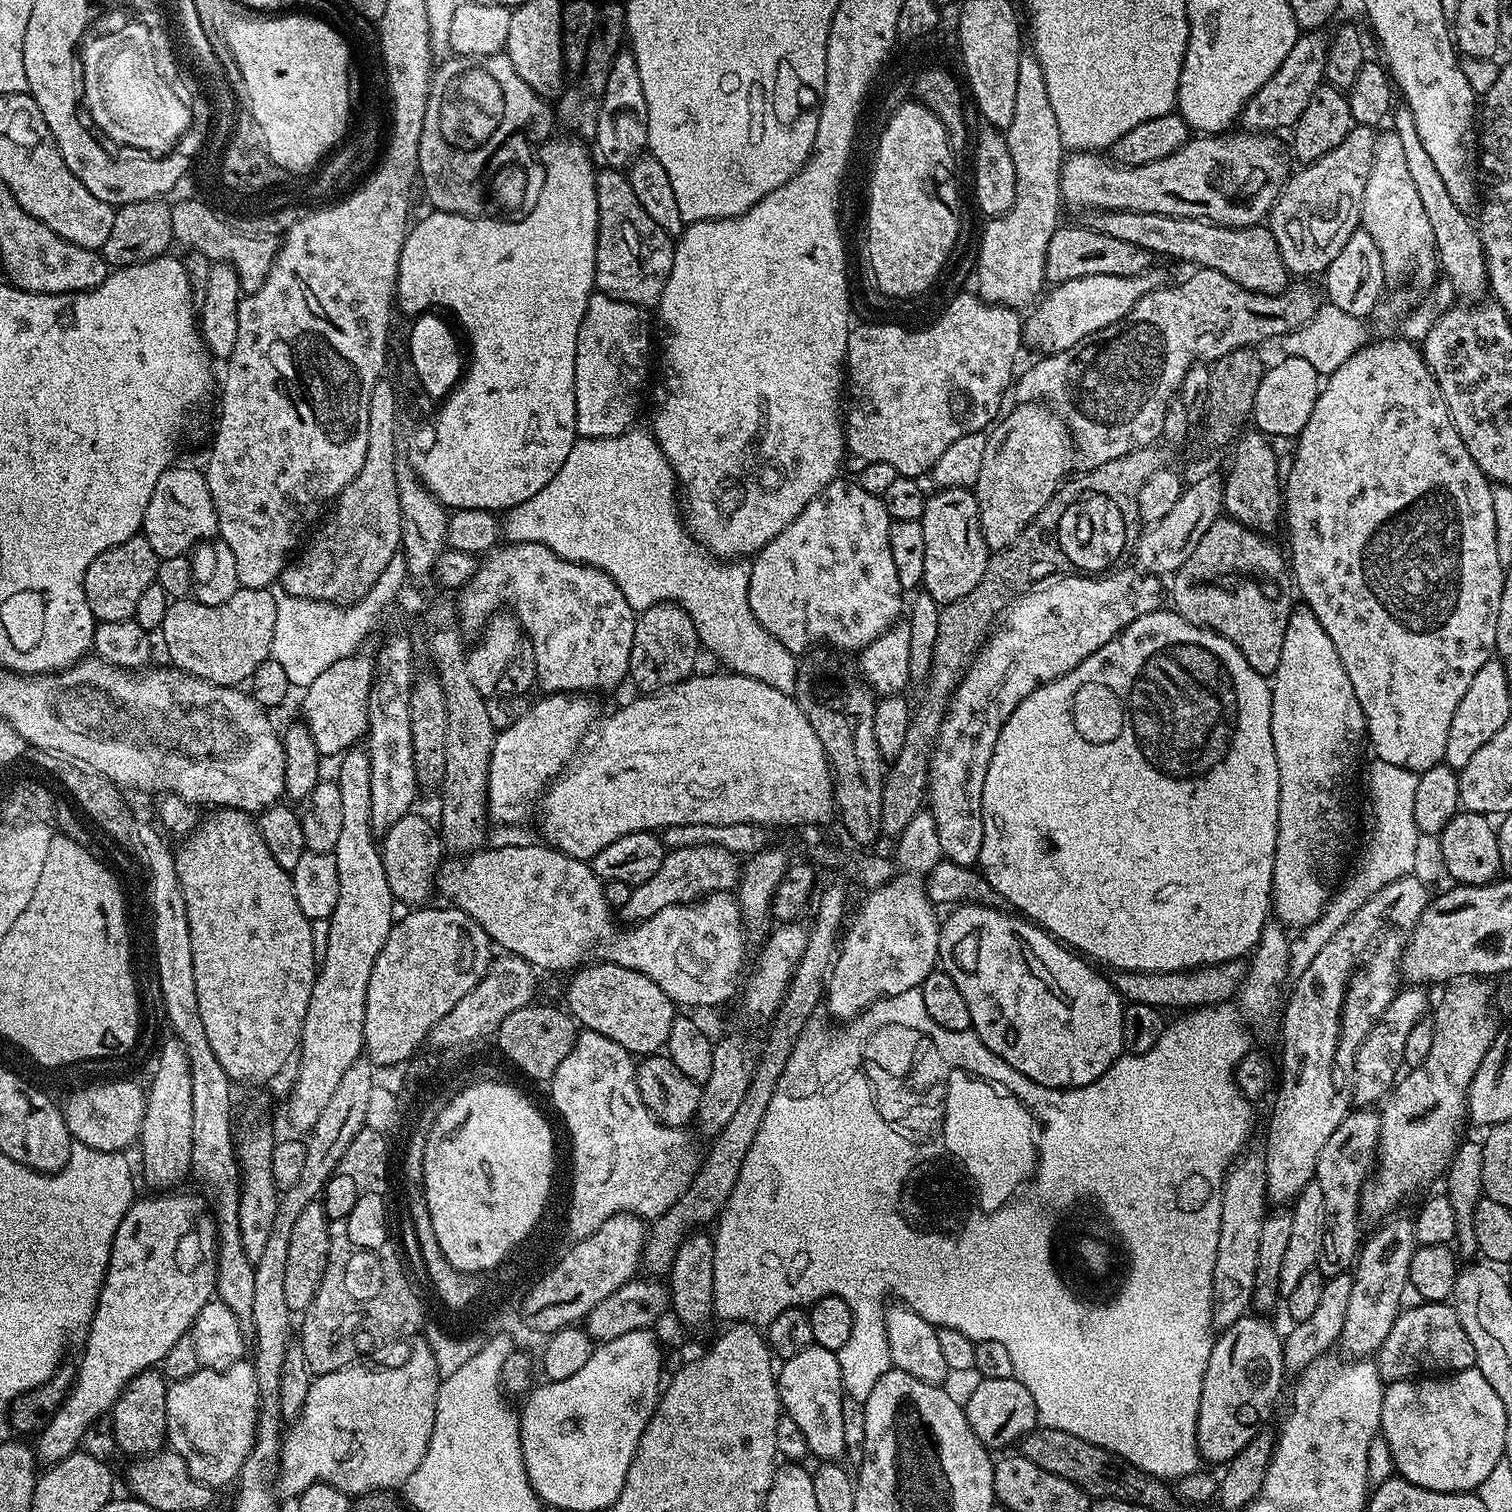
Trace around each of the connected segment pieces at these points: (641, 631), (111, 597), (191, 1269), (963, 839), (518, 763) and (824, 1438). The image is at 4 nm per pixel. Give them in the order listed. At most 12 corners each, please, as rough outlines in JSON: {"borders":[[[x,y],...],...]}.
{"borders":[[[671,602],[636,617],[628,680],[658,693],[693,675],[702,645]],[[137,534],[86,570],[97,621],[131,620],[161,557]],[[203,1195],[133,1199],[37,1465],[83,1445],[216,1296]],[[1132,566],[1020,593],[948,704],[928,763],[943,859],[979,861],[1006,718],[1161,611]],[[544,694],[497,731],[493,825],[533,815],[593,727],[587,695]],[[813,1344],[779,1365],[780,1407],[820,1462],[845,1455],[844,1370]]]}

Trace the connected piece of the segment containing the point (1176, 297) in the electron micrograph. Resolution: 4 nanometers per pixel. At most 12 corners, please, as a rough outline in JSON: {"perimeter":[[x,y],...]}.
{"perimeter":[[1197,267],[1019,373],[1085,469],[1161,439],[1186,370],[1283,338],[1319,287]]}

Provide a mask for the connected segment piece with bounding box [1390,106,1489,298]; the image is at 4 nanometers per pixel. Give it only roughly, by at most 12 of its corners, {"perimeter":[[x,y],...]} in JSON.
{"perimeter":[[1406,106],[1391,113],[1434,230],[1460,298],[1489,291],[1477,225],[1454,206]]}

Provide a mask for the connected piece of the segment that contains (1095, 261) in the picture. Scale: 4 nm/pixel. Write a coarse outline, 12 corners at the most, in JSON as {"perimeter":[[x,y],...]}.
{"perimeter":[[1091,226],[1057,227],[1049,285],[1094,274],[1138,276],[1150,253]]}

